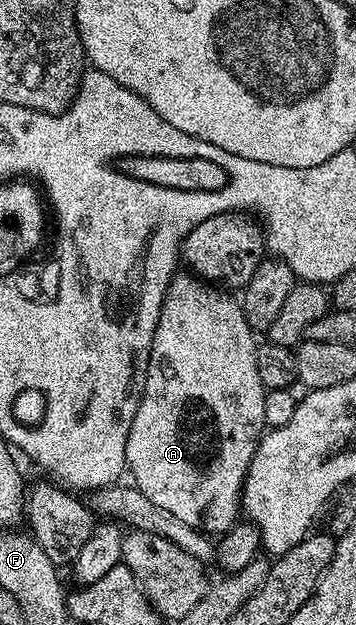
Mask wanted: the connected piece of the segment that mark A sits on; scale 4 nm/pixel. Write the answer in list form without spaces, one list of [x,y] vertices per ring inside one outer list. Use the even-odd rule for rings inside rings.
[[[192,274],[184,275],[174,275],[169,281],[169,289],[161,307],[155,338],[151,342],[151,350],[149,351],[145,390],[139,406],[135,410],[131,430],[127,434],[125,463],[128,475],[133,475],[132,483],[143,494],[147,494],[147,498],[151,498],[151,502],[155,502],[155,506],[163,506],[163,510],[175,514],[175,518],[179,518],[179,522],[187,522],[187,526],[199,528],[206,534],[220,534],[227,531],[239,516],[241,488],[245,485],[245,475],[251,466],[251,458],[257,449],[257,441],[261,439],[267,428],[263,418],[263,402],[265,401],[267,390],[259,378],[259,366],[257,365],[259,340],[255,335],[255,331],[247,322],[242,308],[242,301],[232,291],[220,286],[214,286],[212,283]]]

